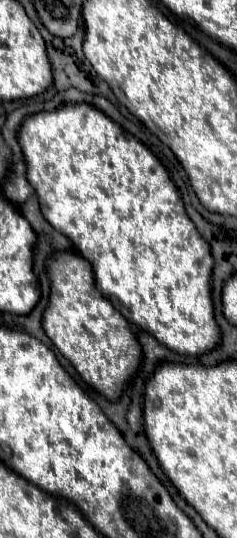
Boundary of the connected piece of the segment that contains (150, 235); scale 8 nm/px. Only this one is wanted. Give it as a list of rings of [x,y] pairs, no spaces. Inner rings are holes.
[[[63,104],[51,112],[33,114],[23,120],[17,140],[25,156],[27,180],[37,192],[45,220],[65,234],[91,264],[97,290],[121,316],[153,334],[177,354],[197,356],[213,350],[221,332],[213,316],[213,304],[209,302],[211,248],[189,220],[159,158],[91,104]]]

